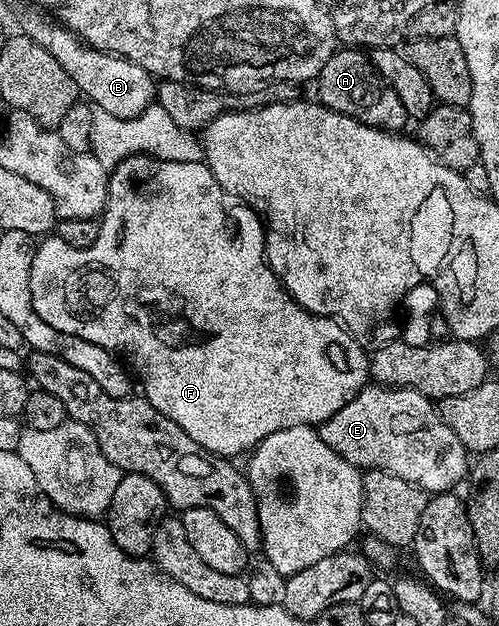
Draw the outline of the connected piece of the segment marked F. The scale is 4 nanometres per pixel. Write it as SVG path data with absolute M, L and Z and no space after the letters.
M128 157L117 167L109 171L109 188L105 209L99 216L101 228L95 245L87 249L71 249L55 233L42 238L36 244L31 261L31 305L51 329L59 329L63 333L71 333L75 337L83 337L83 341L91 341L103 349L112 351L131 368L136 382L143 390L143 397L163 417L175 421L191 441L195 441L212 455L222 457L244 456L252 452L271 433L279 433L279 429L287 429L295 425L311 427L327 422L347 401L351 401L370 382L370 356L360 342L354 339L336 319L325 315L316 315L303 309L289 296L274 271L269 268L269 260L265 258L265 227L260 214L252 211L245 201L233 201L227 198L225 190L215 181L208 165L200 163L184 164L183 161L165 162L150 157Z

